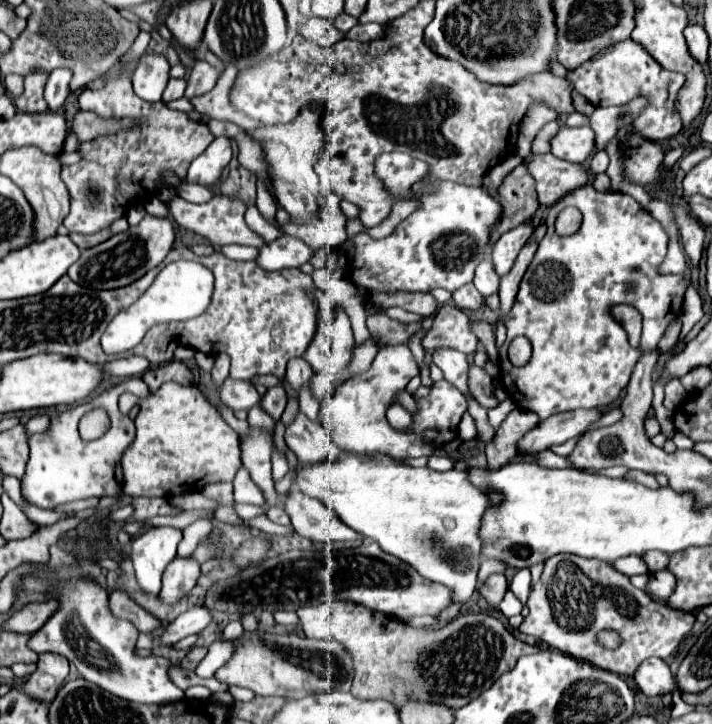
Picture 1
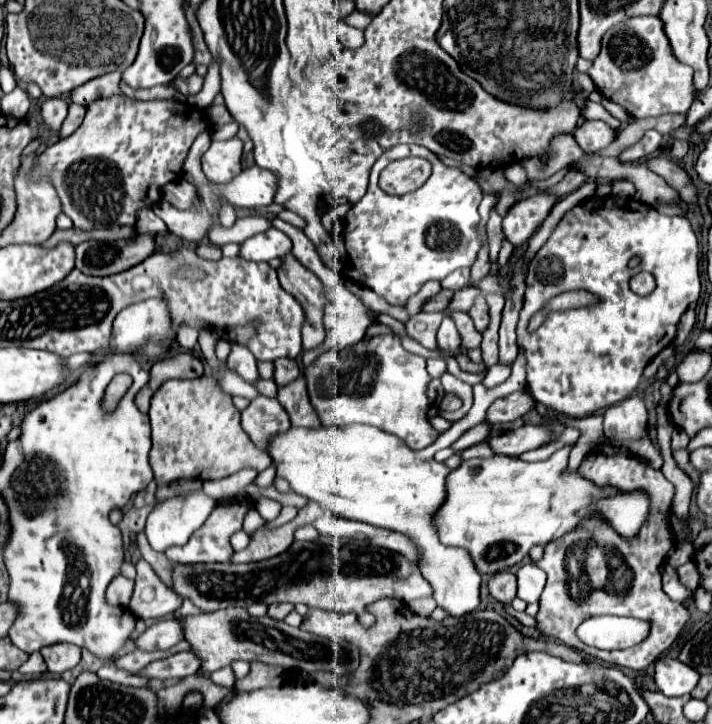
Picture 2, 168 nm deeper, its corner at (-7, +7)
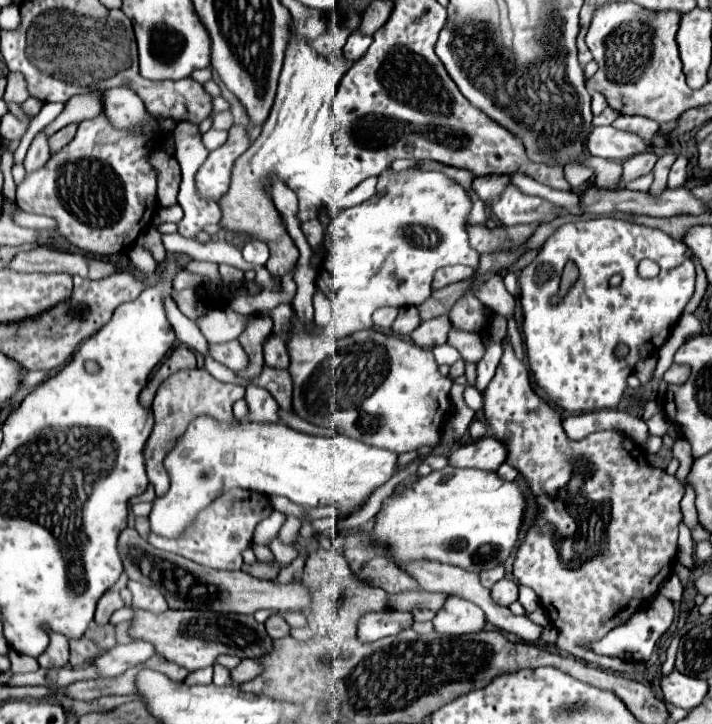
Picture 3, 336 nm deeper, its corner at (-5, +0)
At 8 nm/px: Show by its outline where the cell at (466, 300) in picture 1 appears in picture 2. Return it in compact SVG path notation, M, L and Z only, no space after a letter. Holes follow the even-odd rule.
M454 270L452 274L448 274L448 278L440 280L442 288L450 288L450 290L460 290L466 286L470 278L470 270Z

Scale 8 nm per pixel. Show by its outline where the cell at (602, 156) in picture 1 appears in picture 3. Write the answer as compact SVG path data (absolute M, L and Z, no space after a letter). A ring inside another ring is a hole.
M618 115L616 121L612 123L618 130L633 132L642 137L642 141L648 143L648 147L654 145L654 135L658 133L660 125L652 119L646 119L646 117L630 117L630 115Z

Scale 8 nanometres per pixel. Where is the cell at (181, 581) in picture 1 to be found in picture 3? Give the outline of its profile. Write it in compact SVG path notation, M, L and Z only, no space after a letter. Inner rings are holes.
M232 489L230 493L224 493L222 497L214 499L204 511L202 511L202 521L182 541L168 541L164 537L154 537L150 535L150 543L168 553L176 553L180 557L186 557L190 561L196 561L206 567L214 569L240 569L242 567L242 551L250 547L254 527L258 521L268 517L272 513L272 503L268 495L258 493L258 491L248 491L248 489Z

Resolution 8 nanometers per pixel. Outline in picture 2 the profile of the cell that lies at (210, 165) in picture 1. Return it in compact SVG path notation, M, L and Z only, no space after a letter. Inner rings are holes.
M238 136L226 142L212 142L202 156L202 172L210 182L230 182L242 170L240 158L242 140Z

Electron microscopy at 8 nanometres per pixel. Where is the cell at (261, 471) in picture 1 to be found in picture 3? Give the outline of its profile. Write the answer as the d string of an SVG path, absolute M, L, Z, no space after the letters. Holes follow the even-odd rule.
M250 385L246 389L244 399L248 403L246 421L252 421L252 423L278 423L280 421L278 403L274 401L274 397L270 397L270 393L266 393L266 389L258 385Z

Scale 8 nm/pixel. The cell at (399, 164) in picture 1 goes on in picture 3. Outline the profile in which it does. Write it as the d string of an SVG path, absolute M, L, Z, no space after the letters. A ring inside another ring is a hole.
M418 165L404 171L392 171L390 167L378 175L376 193L364 203L342 209L338 219L332 221L326 233L328 257L322 267L322 283L334 291L332 321L326 331L334 337L346 337L358 329L366 329L366 321L378 307L404 307L420 305L432 293L434 273L448 265L468 265L478 269L480 255L470 247L468 239L468 213L472 201L466 191L444 173L424 171Z

